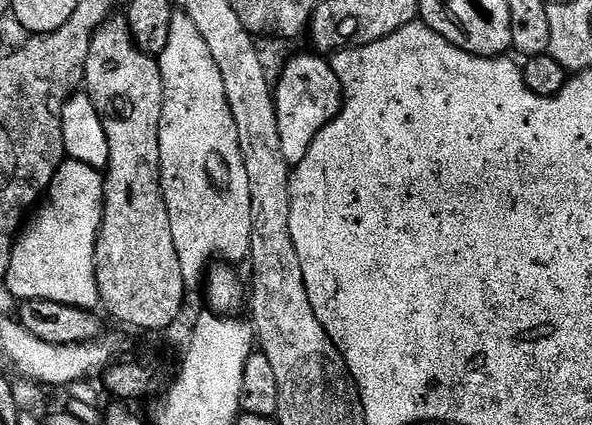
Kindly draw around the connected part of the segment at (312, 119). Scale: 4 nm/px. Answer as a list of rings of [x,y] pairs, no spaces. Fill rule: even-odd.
[[[306,53],[303,57],[292,58],[283,67],[278,81],[276,77],[272,92],[286,161],[290,166],[297,167],[304,155],[308,155],[308,147],[312,147],[318,132],[342,110],[342,84],[333,64],[327,58],[325,61],[322,57],[313,57]]]

